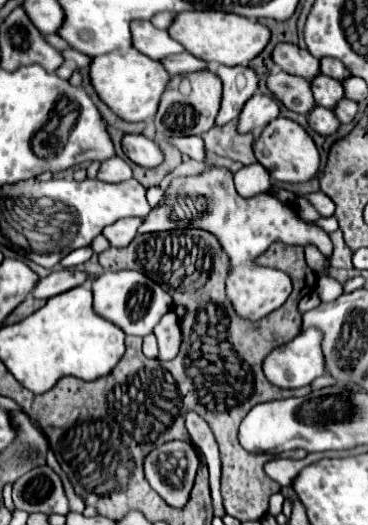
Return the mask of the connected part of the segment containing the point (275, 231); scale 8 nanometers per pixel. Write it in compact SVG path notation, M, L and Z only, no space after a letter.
M214 168L200 176L174 182L172 188L166 190L166 198L156 208L152 208L138 232L164 232L186 226L210 230L218 236L224 252L230 256L230 276L226 282L228 298L234 304L236 312L248 320L260 320L266 314L274 312L286 302L293 290L292 281L285 272L260 268L254 264L254 258L260 256L274 240L302 246L312 242L326 258L332 256L332 242L324 230L308 222L302 222L292 206L282 204L272 194L242 198L234 190L232 174L224 168Z

